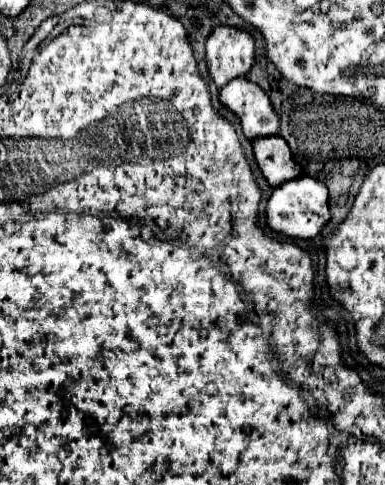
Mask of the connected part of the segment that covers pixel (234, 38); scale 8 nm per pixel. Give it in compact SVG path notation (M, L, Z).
M217 26L207 38L207 64L213 82L223 88L229 80L245 76L255 64L255 40L251 32L233 26Z

